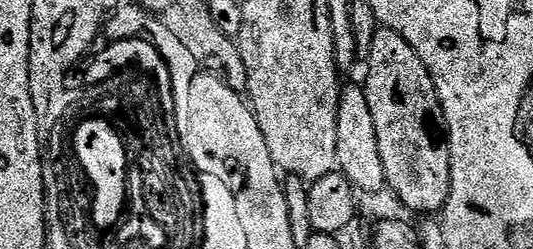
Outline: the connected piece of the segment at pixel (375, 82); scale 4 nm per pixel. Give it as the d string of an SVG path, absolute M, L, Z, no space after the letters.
M378 28L373 35L370 53L366 54L367 81L365 88L369 99L369 111L373 111L373 124L377 127L377 151L385 167L387 185L399 196L407 209L423 215L435 215L446 205L451 194L451 147L447 143L443 109L435 90L435 80L427 68L409 47L409 43L397 31Z

